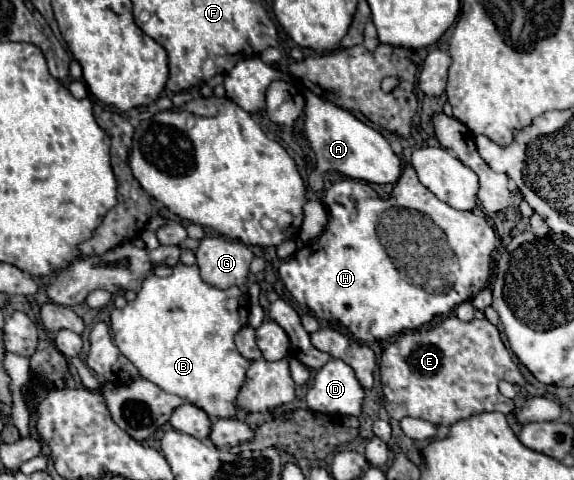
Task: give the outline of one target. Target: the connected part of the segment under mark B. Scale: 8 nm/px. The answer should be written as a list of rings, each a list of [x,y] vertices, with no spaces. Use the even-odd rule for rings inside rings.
[[[179,263],[173,267],[173,273],[169,277],[149,275],[143,281],[143,287],[137,293],[135,301],[127,303],[123,309],[111,311],[109,327],[115,345],[137,367],[141,379],[155,383],[167,393],[187,399],[187,403],[203,409],[209,417],[237,417],[235,397],[239,393],[239,387],[243,385],[249,361],[239,355],[233,339],[235,333],[245,327],[247,317],[248,309],[241,305],[241,291],[237,287],[231,287],[227,291],[215,289],[201,279],[197,265],[187,267]]]

